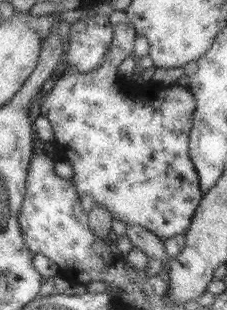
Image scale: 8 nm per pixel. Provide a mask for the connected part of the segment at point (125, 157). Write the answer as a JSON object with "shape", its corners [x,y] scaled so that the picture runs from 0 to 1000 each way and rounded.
{"shape":[[[533,74],[520,84],[507,84],[498,94],[502,119],[489,139],[489,155],[471,168],[467,184],[454,187],[454,200],[423,213],[423,223],[396,226],[379,235],[339,235],[335,226],[304,223],[282,229],[282,235],[251,252],[251,261],[238,268],[229,287],[185,310],[176,332],[176,368],[189,371],[207,387],[225,390],[225,400],[238,413],[238,468],[247,474],[247,490],[256,506],[273,516],[295,516],[322,542],[322,568],[313,568],[308,584],[330,603],[330,619],[348,629],[348,639],[370,632],[401,632],[410,652],[423,652],[436,665],[463,671],[480,681],[493,703],[533,710],[559,729],[626,729],[648,742],[687,755],[714,777],[727,768],[753,768],[780,758],[815,755],[837,732],[841,713],[850,710],[859,681],[877,665],[877,648],[894,639],[885,626],[885,610],[877,600],[877,565],[868,561],[868,545],[850,529],[850,519],[837,513],[833,490],[833,455],[837,455],[837,426],[850,406],[855,368],[863,352],[859,313],[841,303],[828,277],[789,277],[784,271],[758,271],[753,284],[709,284],[700,271],[700,290],[692,290],[692,316],[656,303],[656,329],[612,335],[586,329],[586,316],[559,303],[559,297],[533,297],[533,284],[515,277],[515,242],[524,235],[524,210],[551,187],[590,174],[586,168],[586,135],[604,123],[599,97],[581,87],[581,74]]]}

